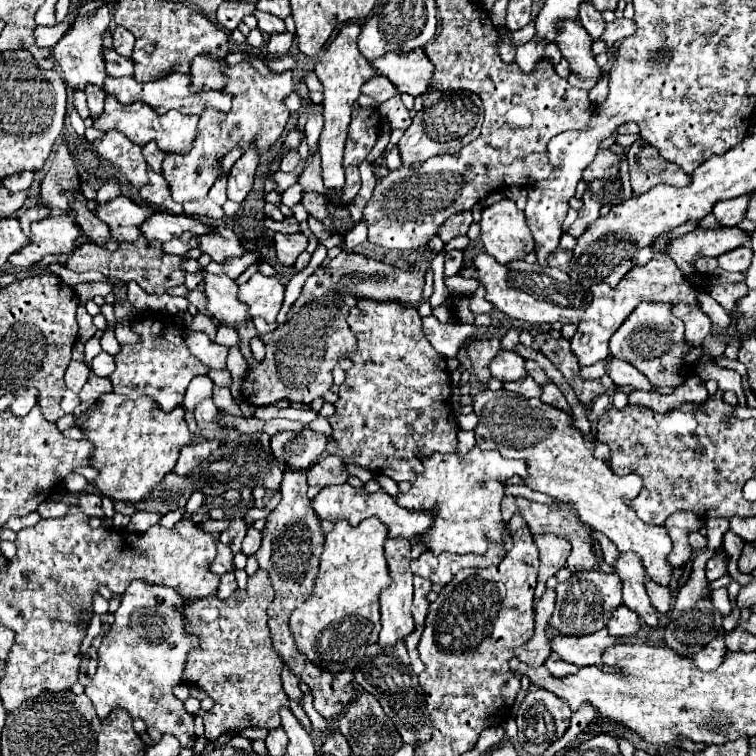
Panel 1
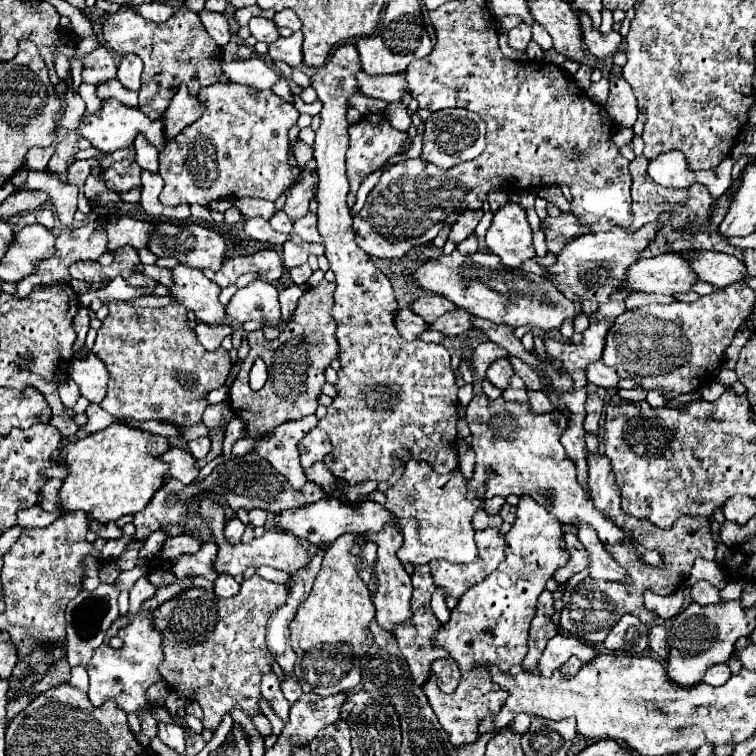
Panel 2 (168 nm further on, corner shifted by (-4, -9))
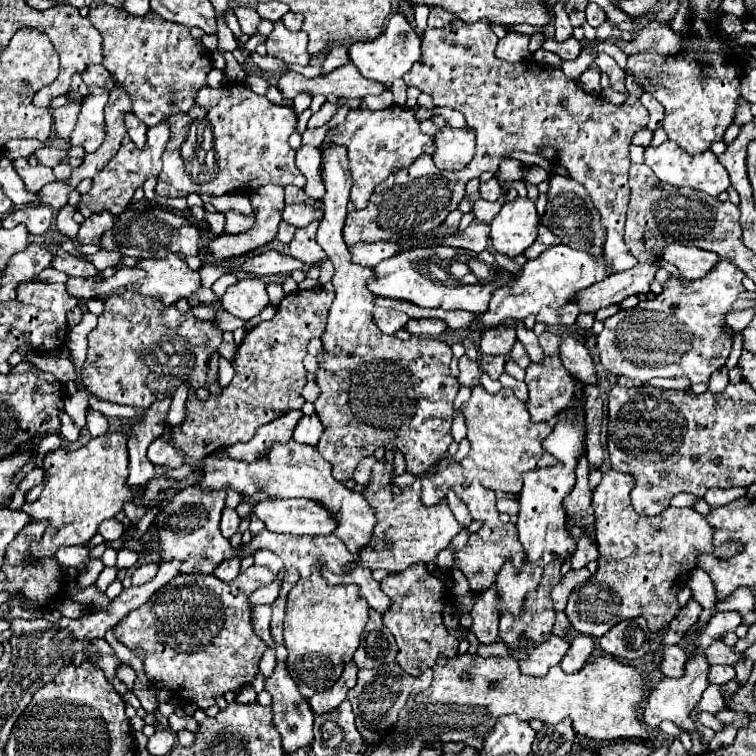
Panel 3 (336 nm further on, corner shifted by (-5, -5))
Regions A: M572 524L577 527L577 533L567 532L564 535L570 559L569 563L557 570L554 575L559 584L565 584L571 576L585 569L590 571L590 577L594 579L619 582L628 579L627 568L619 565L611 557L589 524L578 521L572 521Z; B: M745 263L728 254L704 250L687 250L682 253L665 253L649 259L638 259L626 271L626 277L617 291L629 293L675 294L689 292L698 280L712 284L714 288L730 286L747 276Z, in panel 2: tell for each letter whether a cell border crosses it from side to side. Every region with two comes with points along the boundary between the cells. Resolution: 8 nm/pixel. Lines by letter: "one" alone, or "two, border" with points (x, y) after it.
A: two, border (576, 534), (576, 537), (588, 554), (588, 568)
B: two, border (682, 253), (681, 256), (691, 267), (690, 269), (697, 280)

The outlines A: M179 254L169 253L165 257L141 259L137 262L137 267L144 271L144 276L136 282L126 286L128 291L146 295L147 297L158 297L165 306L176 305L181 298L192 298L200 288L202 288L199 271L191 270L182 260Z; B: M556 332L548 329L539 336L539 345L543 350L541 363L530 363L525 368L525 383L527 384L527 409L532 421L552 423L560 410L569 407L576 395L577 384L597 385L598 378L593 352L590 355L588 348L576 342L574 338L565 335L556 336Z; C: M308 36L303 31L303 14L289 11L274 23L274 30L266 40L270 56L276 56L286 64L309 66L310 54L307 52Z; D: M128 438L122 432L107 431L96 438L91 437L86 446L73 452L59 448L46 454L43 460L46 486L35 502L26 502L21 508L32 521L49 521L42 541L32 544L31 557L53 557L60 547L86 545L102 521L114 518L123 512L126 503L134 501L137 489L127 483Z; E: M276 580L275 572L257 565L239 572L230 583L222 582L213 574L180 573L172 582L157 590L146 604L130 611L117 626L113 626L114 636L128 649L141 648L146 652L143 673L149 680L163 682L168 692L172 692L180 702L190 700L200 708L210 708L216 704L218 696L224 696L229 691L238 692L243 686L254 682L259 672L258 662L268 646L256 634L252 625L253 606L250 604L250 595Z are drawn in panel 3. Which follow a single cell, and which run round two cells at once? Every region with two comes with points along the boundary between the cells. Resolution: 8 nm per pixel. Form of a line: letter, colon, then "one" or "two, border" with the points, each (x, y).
A: one
B: two, border (562, 336), (558, 347), (561, 362), (579, 382)
C: two, border (280, 21), (290, 30), (302, 29)
D: one
E: one

